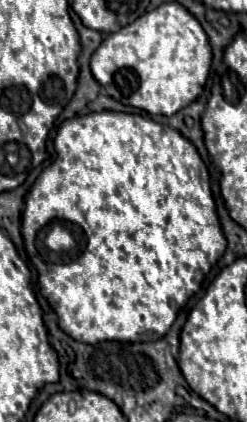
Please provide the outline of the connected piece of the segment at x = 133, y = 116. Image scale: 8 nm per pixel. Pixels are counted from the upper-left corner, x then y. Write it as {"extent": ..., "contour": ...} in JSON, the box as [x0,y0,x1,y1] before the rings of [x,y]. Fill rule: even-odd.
{"extent":[21,112,227,344],"contour":[[[91,112],[85,116],[75,116],[65,120],[55,136],[55,152],[57,158],[39,174],[35,180],[31,192],[25,198],[25,208],[23,208],[23,224],[21,224],[21,234],[25,240],[25,250],[31,260],[31,264],[37,270],[37,284],[45,300],[51,304],[55,314],[59,316],[59,326],[65,334],[79,342],[95,344],[95,342],[105,342],[105,340],[117,340],[117,342],[147,342],[147,340],[157,340],[167,334],[169,326],[177,318],[177,312],[185,306],[185,302],[199,290],[205,274],[211,270],[211,266],[225,254],[227,240],[223,236],[217,212],[215,212],[215,202],[211,196],[209,188],[209,172],[197,154],[195,146],[181,136],[175,128],[167,124],[153,122],[149,116],[139,116],[136,113],[125,112]],[[61,226],[65,228],[73,240],[75,248],[69,252],[53,252],[45,246],[45,236],[49,234],[49,228]]]}

